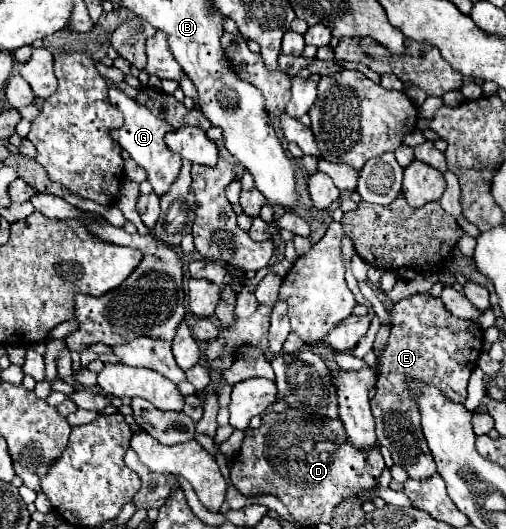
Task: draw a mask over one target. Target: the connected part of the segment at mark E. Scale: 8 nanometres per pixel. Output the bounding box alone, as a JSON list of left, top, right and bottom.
[370,294,484,480]

